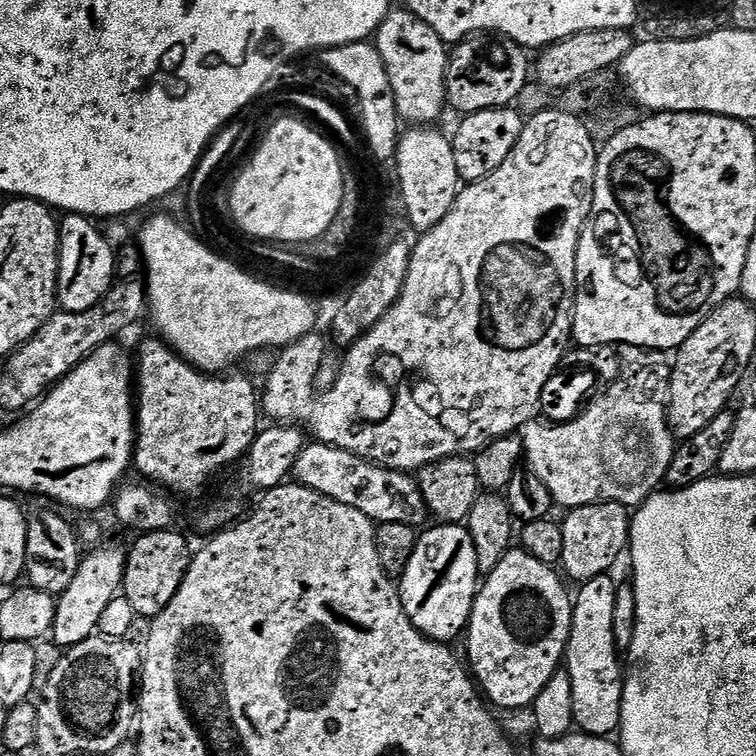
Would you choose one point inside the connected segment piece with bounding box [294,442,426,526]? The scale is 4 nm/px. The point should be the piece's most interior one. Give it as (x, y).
(383, 494)

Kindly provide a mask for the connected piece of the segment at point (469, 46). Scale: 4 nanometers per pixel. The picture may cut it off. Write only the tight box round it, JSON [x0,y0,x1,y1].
[446,38,530,114]

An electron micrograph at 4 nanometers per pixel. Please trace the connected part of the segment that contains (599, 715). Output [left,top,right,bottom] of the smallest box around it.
[566,575,626,737]

